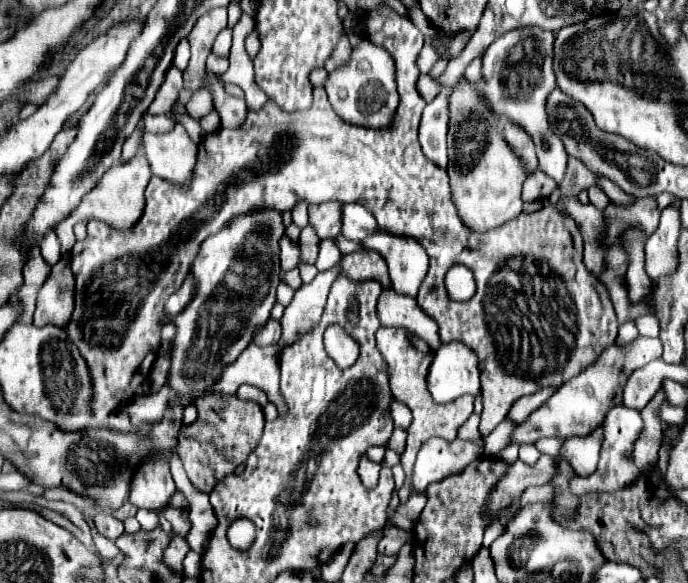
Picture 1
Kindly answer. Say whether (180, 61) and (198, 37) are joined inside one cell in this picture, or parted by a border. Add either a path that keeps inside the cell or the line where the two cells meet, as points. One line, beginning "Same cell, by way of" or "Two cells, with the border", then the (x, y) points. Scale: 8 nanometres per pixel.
Two cells, with the border (186, 39), (188, 40), (188, 45), (190, 46), (190, 66)

